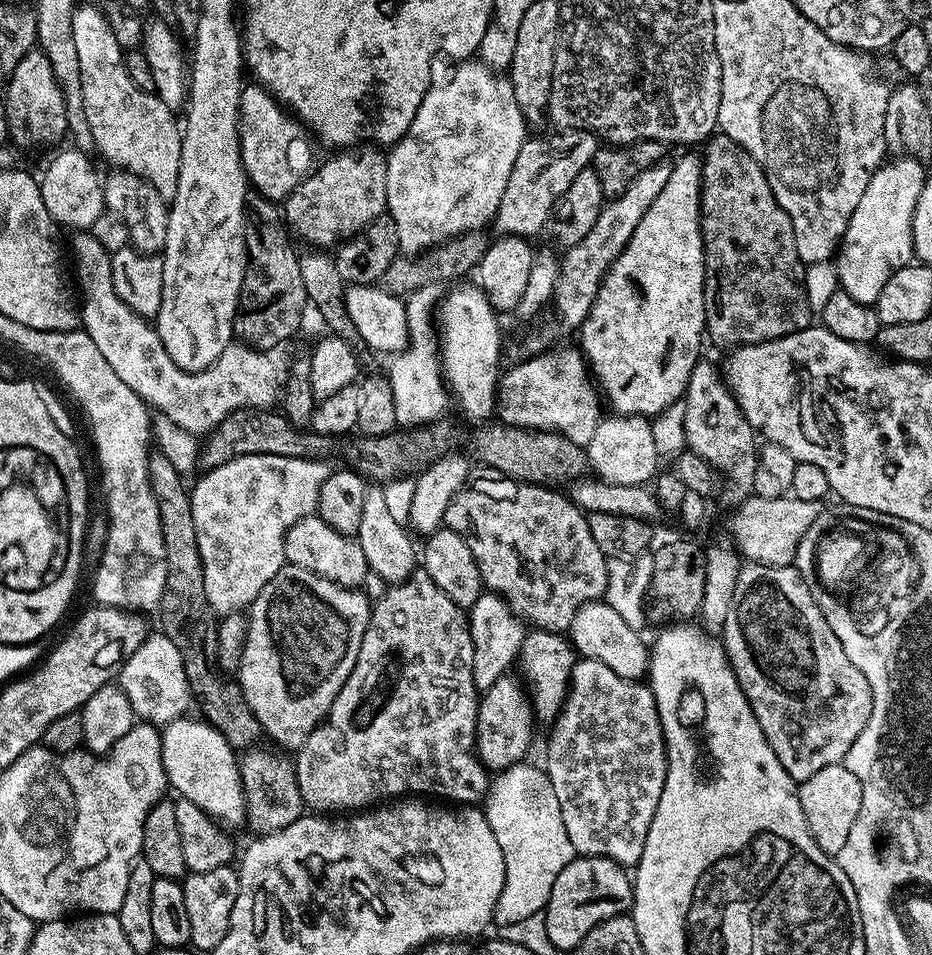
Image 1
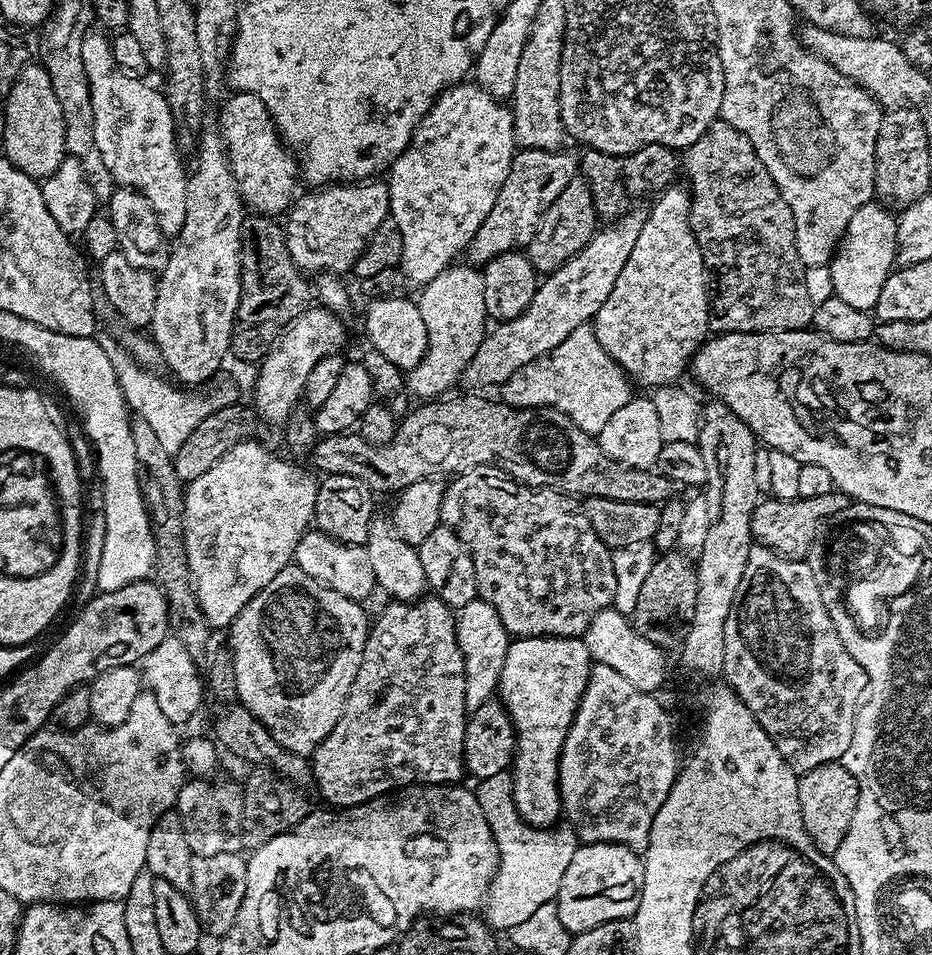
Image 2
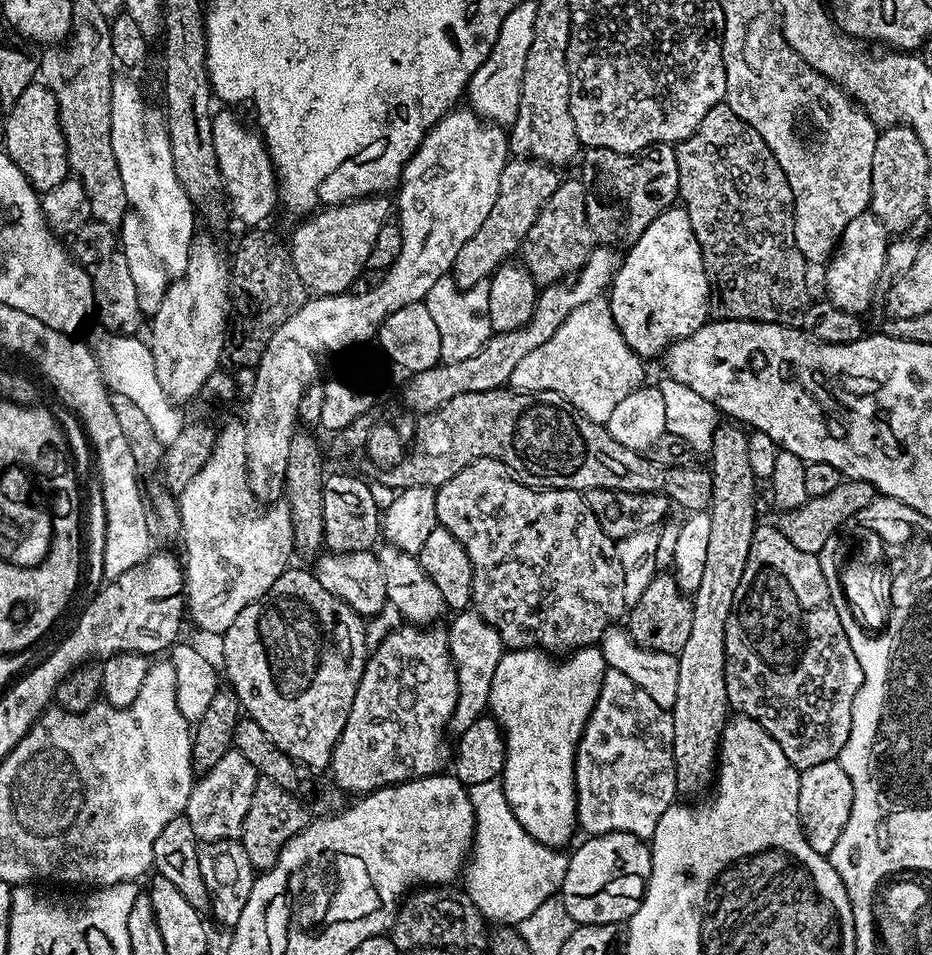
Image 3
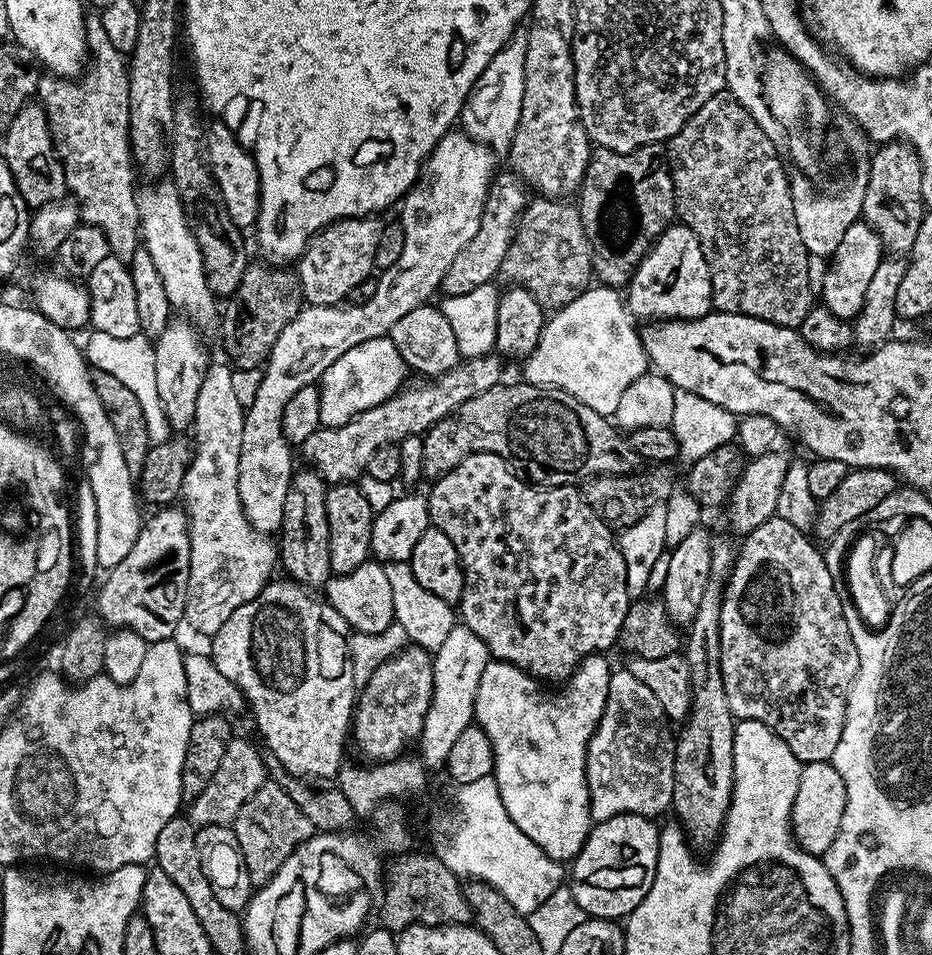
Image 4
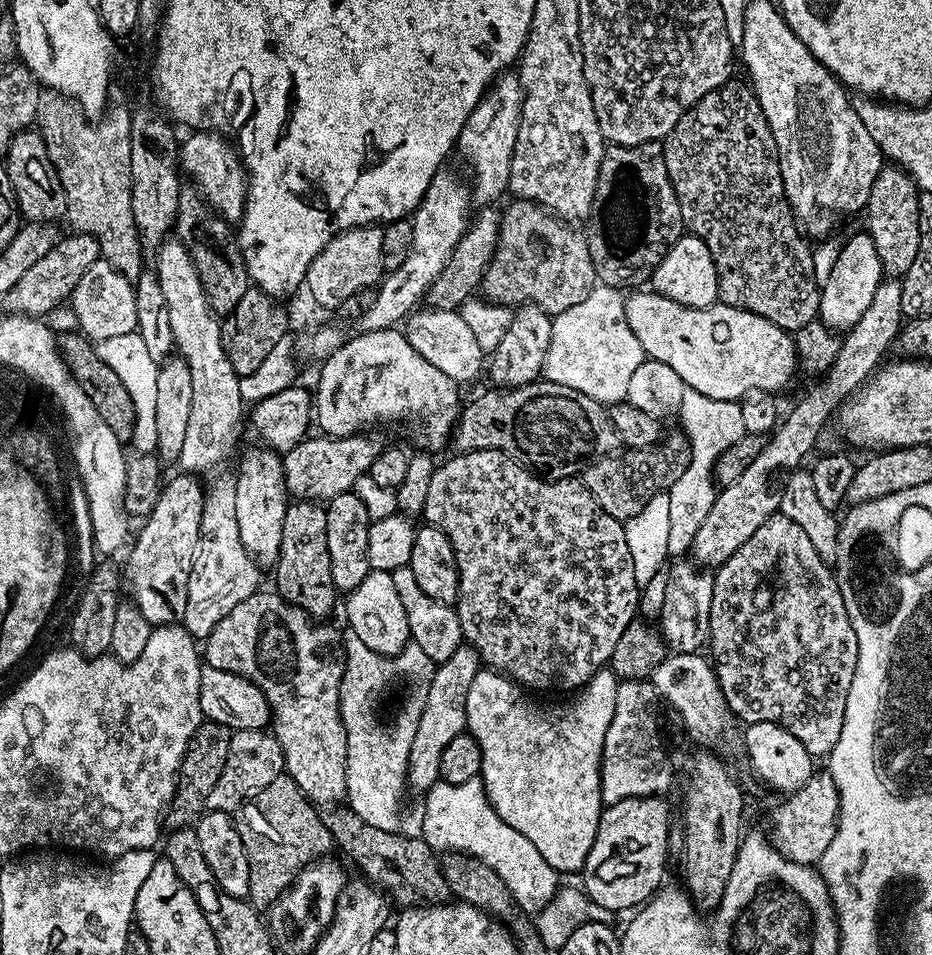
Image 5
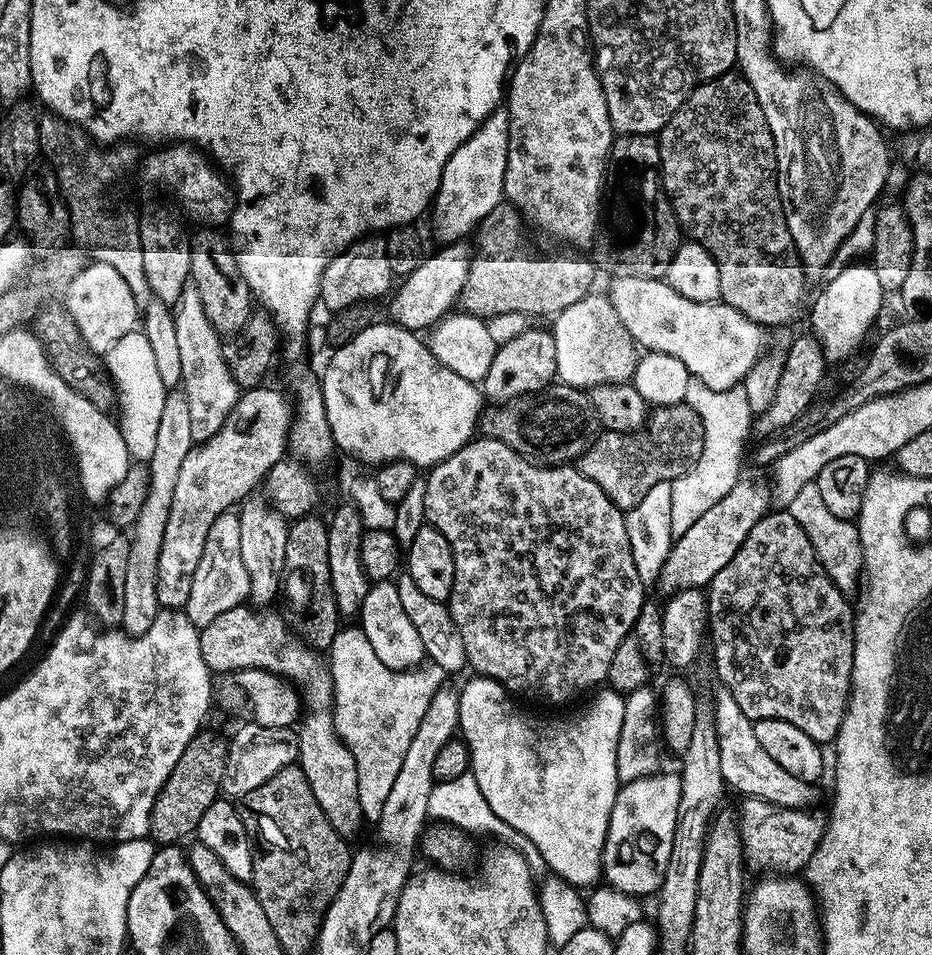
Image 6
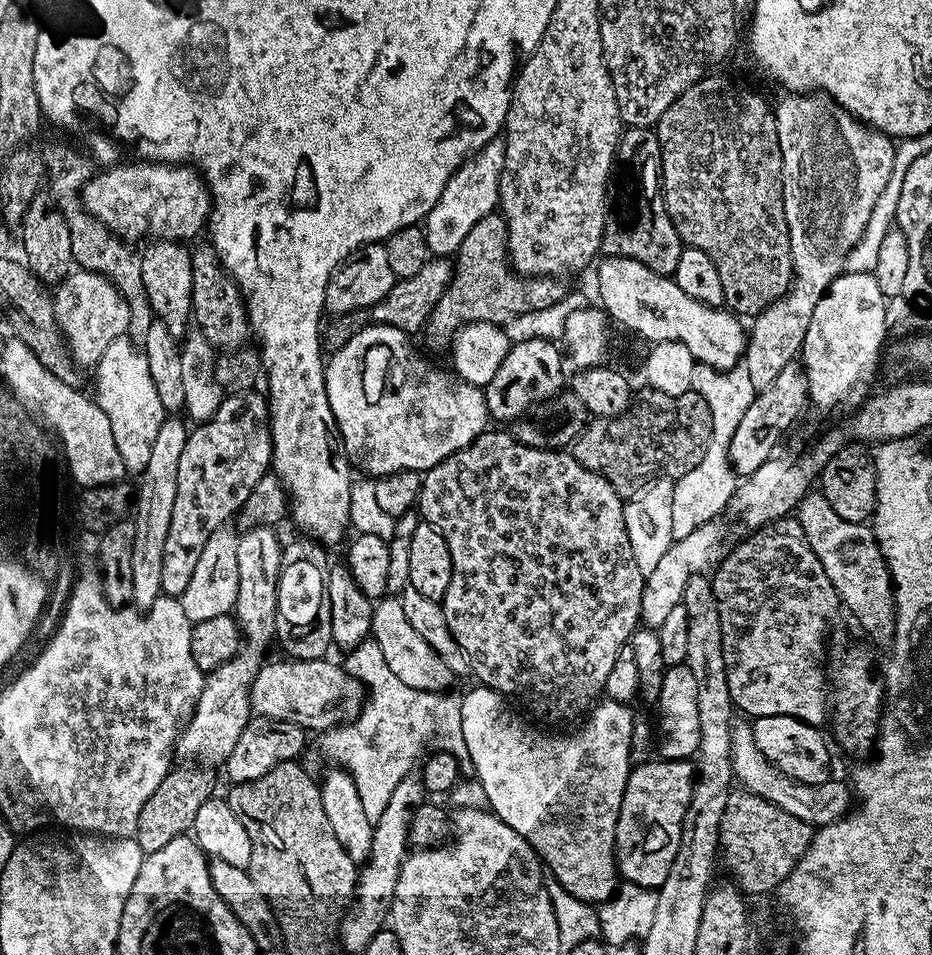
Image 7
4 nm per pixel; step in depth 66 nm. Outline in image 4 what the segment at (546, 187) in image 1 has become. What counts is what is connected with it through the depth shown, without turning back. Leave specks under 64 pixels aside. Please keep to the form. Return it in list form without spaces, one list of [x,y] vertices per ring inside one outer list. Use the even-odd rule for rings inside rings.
[[[511,170],[495,177],[494,183],[488,190],[488,197],[482,210],[482,222],[478,226],[478,234],[462,250],[458,250],[458,258],[446,270],[442,292],[445,297],[469,294],[478,286],[491,284],[501,275],[500,267],[506,258],[506,250],[510,250],[510,242],[516,233],[516,223],[530,199],[529,189],[523,180]]]

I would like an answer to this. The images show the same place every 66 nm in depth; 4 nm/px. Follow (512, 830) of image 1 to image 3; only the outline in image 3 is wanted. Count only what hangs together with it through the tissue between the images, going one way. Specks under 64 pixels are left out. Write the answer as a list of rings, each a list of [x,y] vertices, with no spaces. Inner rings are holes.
[[[499,779],[471,785],[468,788],[468,797],[474,806],[476,835],[472,842],[470,859],[462,872],[462,880],[464,876],[463,891],[467,892],[468,897],[474,902],[474,906],[478,906],[485,921],[496,926],[517,926],[528,919],[538,906],[559,893],[562,882],[566,878],[569,853],[546,846],[542,842],[530,838],[530,834],[526,834],[526,830],[522,830],[518,818],[514,818],[512,807],[506,802],[504,786]]]

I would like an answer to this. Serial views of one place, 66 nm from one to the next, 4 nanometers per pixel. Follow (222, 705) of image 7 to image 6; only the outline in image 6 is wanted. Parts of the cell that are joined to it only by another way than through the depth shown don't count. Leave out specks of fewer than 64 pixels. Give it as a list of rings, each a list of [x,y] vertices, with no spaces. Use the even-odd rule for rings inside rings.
[[[248,498],[239,505],[240,518],[240,553],[242,566],[246,566],[246,575],[250,577],[248,595],[256,606],[268,606],[272,599],[277,599],[282,588],[282,573],[286,558],[286,534],[289,521],[281,516],[267,499]]]

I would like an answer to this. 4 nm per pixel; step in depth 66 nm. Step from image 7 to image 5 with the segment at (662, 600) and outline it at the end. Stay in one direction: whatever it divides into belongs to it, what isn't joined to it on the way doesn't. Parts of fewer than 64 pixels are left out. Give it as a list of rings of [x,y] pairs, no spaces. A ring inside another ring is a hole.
[[[881,279],[880,285],[874,290],[874,299],[870,302],[870,306],[866,306],[862,318],[858,318],[856,325],[847,329],[846,335],[841,339],[838,358],[834,358],[834,362],[828,367],[827,372],[817,379],[820,381],[793,406],[792,413],[785,420],[783,417],[779,427],[767,437],[762,454],[758,454],[758,458],[754,458],[754,462],[750,462],[750,466],[746,466],[746,471],[740,475],[738,482],[730,482],[717,491],[714,506],[710,506],[710,514],[706,514],[706,522],[702,522],[702,526],[694,534],[694,540],[690,547],[691,559],[697,565],[719,566],[724,564],[736,553],[738,546],[742,546],[742,542],[746,542],[746,538],[750,538],[750,534],[754,534],[754,530],[758,530],[758,526],[762,526],[762,522],[766,522],[766,518],[779,513],[786,479],[785,470],[796,470],[803,465],[800,463],[803,462],[804,456],[811,452],[812,447],[816,444],[816,439],[820,436],[820,427],[831,416],[833,419],[838,406],[843,404],[846,398],[851,397],[853,393],[862,388],[869,377],[877,371],[877,368],[885,359],[883,356],[887,352],[888,346],[891,347],[897,341],[904,319],[905,317],[902,314],[901,281],[899,279]]]

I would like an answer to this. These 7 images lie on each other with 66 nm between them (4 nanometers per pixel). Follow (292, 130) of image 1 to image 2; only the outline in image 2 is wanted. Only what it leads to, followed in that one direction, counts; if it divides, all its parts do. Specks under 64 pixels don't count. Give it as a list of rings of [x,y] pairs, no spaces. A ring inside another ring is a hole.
[[[233,91],[232,97],[225,102],[220,110],[220,125],[218,131],[224,138],[224,148],[228,152],[228,165],[236,179],[236,185],[240,191],[240,199],[243,200],[245,209],[253,213],[280,218],[287,213],[294,203],[297,195],[296,176],[298,180],[298,161],[295,155],[290,154],[279,132],[276,131],[276,123],[266,110],[262,98],[258,98],[253,92]]]

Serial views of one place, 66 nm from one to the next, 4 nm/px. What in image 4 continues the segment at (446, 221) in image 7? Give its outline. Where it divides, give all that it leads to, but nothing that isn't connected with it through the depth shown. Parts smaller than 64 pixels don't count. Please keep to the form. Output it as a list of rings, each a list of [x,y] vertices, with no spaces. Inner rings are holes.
[[[517,34],[508,41],[482,70],[478,82],[468,95],[460,112],[459,123],[470,138],[487,144],[497,157],[507,157],[512,151],[514,134],[522,118],[522,98],[526,94],[527,35]]]

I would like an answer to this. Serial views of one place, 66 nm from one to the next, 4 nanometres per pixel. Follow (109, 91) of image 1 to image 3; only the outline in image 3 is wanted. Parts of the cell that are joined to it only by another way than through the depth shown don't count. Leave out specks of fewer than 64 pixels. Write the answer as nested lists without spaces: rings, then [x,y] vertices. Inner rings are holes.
[[[132,80],[112,81],[110,146],[122,178],[122,190],[126,190],[128,207],[142,218],[150,250],[154,250],[169,277],[182,276],[198,235],[198,213],[186,190],[182,190],[178,174],[174,174],[166,117],[159,107],[151,108],[144,101],[143,90]]]

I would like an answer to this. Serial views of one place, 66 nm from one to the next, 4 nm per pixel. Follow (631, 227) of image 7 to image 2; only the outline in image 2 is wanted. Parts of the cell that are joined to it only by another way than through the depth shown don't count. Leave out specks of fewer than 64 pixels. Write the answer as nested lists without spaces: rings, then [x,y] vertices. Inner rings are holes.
[[[648,144],[632,152],[629,156],[611,156],[605,152],[585,151],[578,160],[579,175],[590,186],[590,194],[594,198],[596,215],[601,221],[611,222],[618,216],[623,216],[633,207],[635,196],[643,192],[659,194],[673,183],[678,176],[678,156],[673,149],[661,144]]]

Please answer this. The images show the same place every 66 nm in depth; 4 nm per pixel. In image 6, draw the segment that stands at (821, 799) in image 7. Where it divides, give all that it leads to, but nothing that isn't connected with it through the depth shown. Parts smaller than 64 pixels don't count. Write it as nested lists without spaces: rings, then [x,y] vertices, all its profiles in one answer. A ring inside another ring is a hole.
[[[724,685],[716,688],[712,723],[718,740],[719,762],[725,785],[731,791],[734,789],[740,792],[739,795],[743,797],[765,800],[783,808],[807,809],[812,806],[816,800],[817,785],[782,770],[782,766],[778,766],[778,762],[770,758],[766,750],[762,750],[761,743],[754,734],[754,722],[742,713],[730,690],[726,690]]]

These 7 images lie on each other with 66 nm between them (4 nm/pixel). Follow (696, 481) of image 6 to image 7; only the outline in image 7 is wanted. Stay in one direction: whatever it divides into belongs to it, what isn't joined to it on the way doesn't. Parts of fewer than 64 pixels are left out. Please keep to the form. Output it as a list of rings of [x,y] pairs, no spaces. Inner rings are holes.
[[[697,362],[694,366],[692,391],[706,398],[706,406],[710,406],[712,429],[706,454],[702,454],[702,462],[698,462],[694,470],[675,477],[670,525],[673,540],[686,538],[686,534],[692,534],[698,530],[698,526],[713,523],[719,517],[716,515],[733,501],[738,477],[732,471],[732,463],[728,461],[730,438],[734,438],[734,429],[738,427],[738,422],[742,422],[742,414],[746,414],[750,402],[754,402],[758,389],[754,382],[750,382],[750,374],[746,374],[742,366],[721,370]]]

